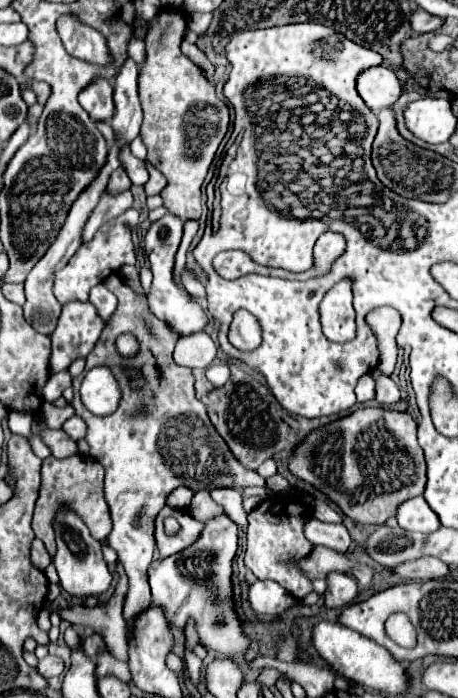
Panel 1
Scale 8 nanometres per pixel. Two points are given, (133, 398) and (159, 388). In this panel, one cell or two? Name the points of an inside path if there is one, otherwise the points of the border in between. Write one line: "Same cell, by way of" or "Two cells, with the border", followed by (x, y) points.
Same cell, by way of (146, 390)

